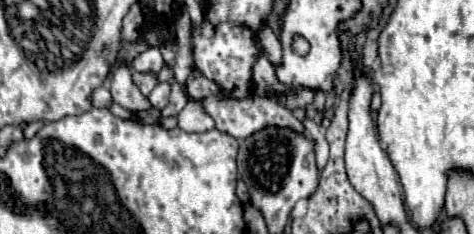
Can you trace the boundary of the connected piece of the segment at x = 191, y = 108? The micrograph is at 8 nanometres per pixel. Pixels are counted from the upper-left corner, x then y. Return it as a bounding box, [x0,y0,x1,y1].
[179,99,215,133]

